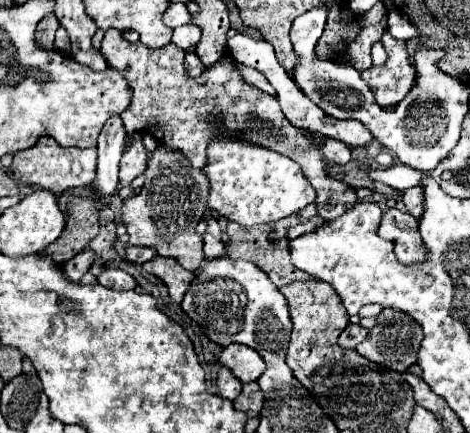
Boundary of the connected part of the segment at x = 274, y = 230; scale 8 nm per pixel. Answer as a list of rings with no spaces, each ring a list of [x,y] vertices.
[[[315,203],[307,205],[307,209],[302,209],[298,213],[275,221],[275,223],[255,225],[253,229],[247,229],[247,227],[243,227],[239,223],[229,223],[227,225],[227,235],[229,235],[229,241],[227,241],[227,257],[231,261],[251,261],[251,263],[255,263],[257,267],[261,267],[269,275],[271,281],[277,283],[277,287],[283,287],[285,283],[291,283],[291,281],[305,281],[305,279],[309,279],[309,275],[305,275],[301,269],[297,269],[291,263],[289,239],[287,239],[287,233],[285,233],[283,227],[295,226],[296,224],[307,221],[313,215],[317,215],[317,205]]]

